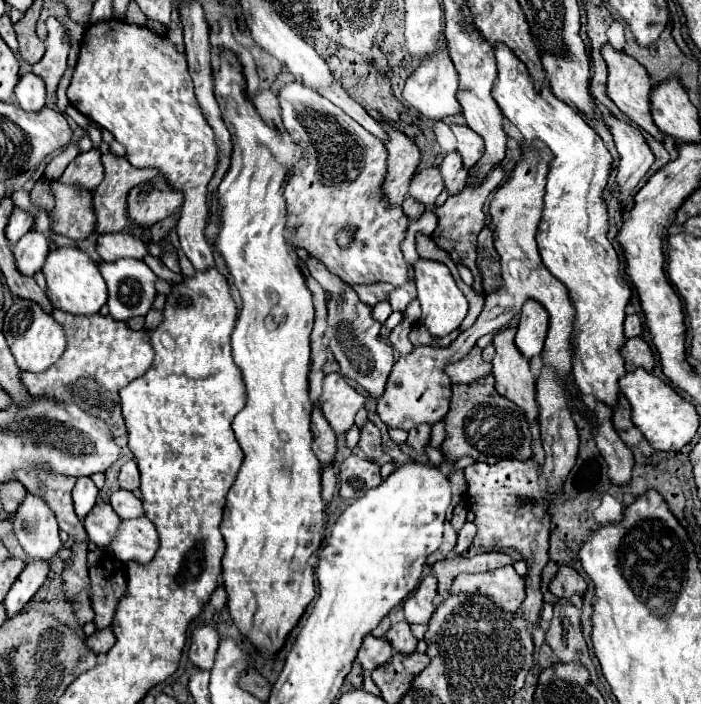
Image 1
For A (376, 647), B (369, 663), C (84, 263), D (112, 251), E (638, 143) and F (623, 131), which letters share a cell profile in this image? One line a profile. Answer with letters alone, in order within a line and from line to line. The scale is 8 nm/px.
A B
C
D
E F

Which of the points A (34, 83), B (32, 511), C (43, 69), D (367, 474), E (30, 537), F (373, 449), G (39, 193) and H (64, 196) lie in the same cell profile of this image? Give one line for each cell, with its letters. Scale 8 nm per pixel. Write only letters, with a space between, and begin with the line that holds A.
A
B E
C
D
F
G
H

